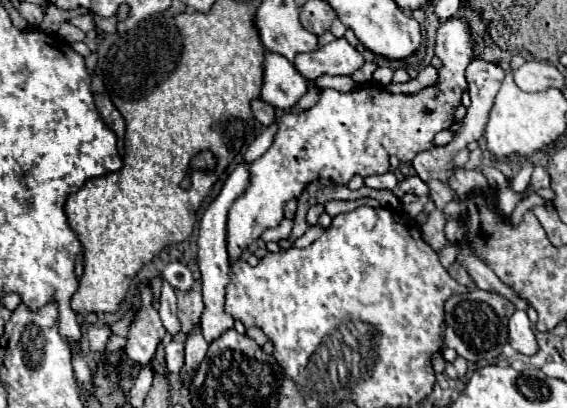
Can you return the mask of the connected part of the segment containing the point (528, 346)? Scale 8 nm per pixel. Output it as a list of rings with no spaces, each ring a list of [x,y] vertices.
[[[515,311],[509,319],[509,345],[523,355],[535,355],[539,349],[535,331],[531,329],[531,321],[525,311]]]

